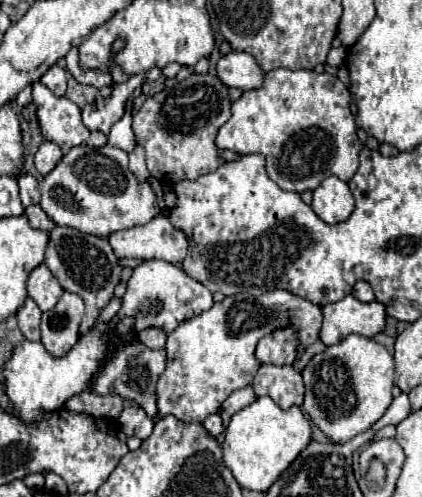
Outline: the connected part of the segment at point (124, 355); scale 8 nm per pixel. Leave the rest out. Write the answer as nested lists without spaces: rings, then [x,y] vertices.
[[[138,339],[122,343],[120,347],[116,347],[116,351],[108,357],[104,367],[98,371],[94,385],[92,385],[92,391],[98,395],[116,393],[120,397],[132,399],[146,411],[148,417],[154,417],[158,411],[154,389],[156,389],[156,381],[158,381],[160,373],[164,371],[164,365],[166,365],[166,351],[164,349],[152,351],[144,343],[140,343]]]

